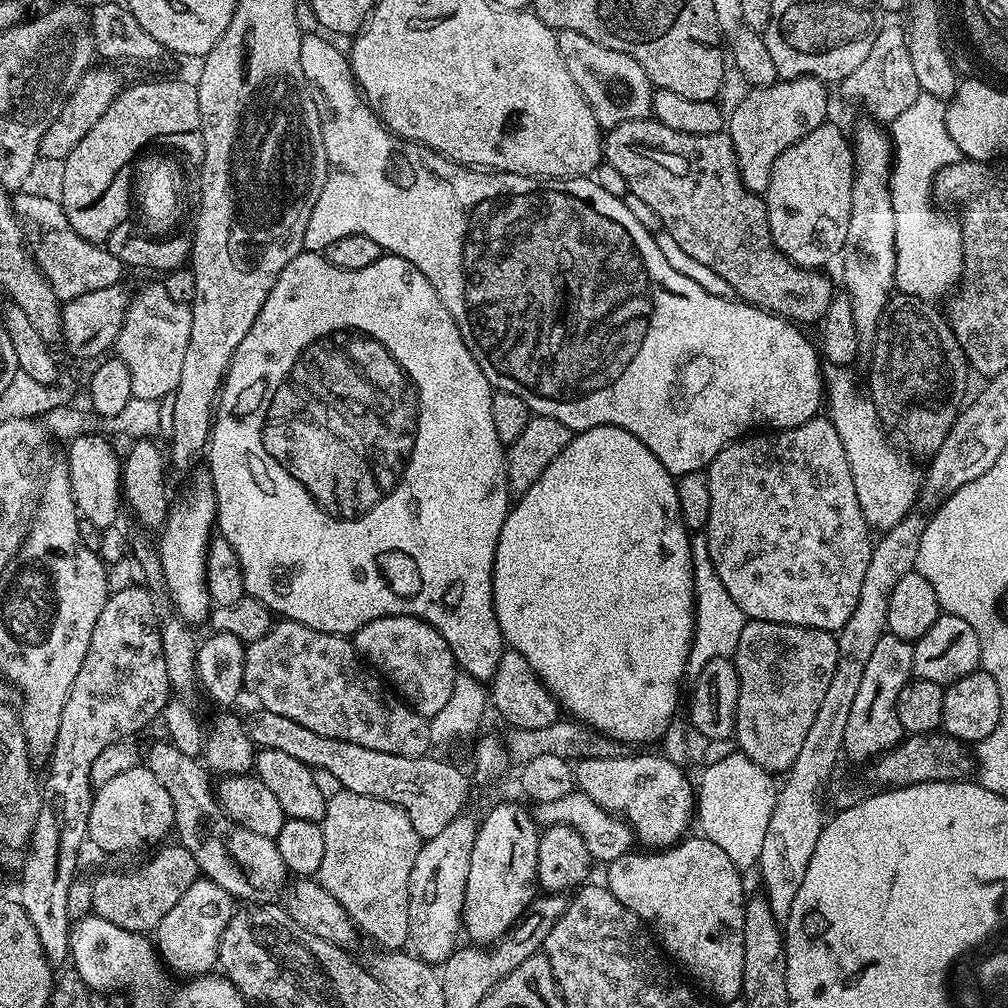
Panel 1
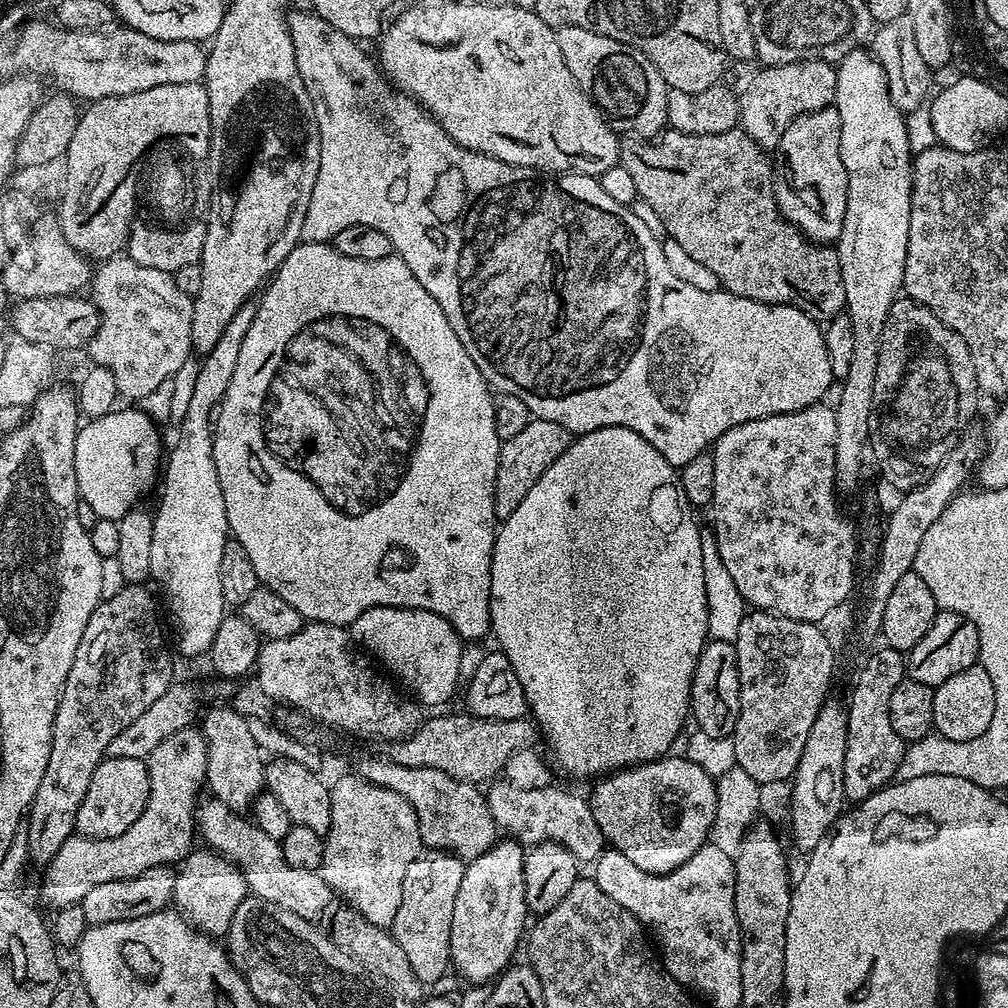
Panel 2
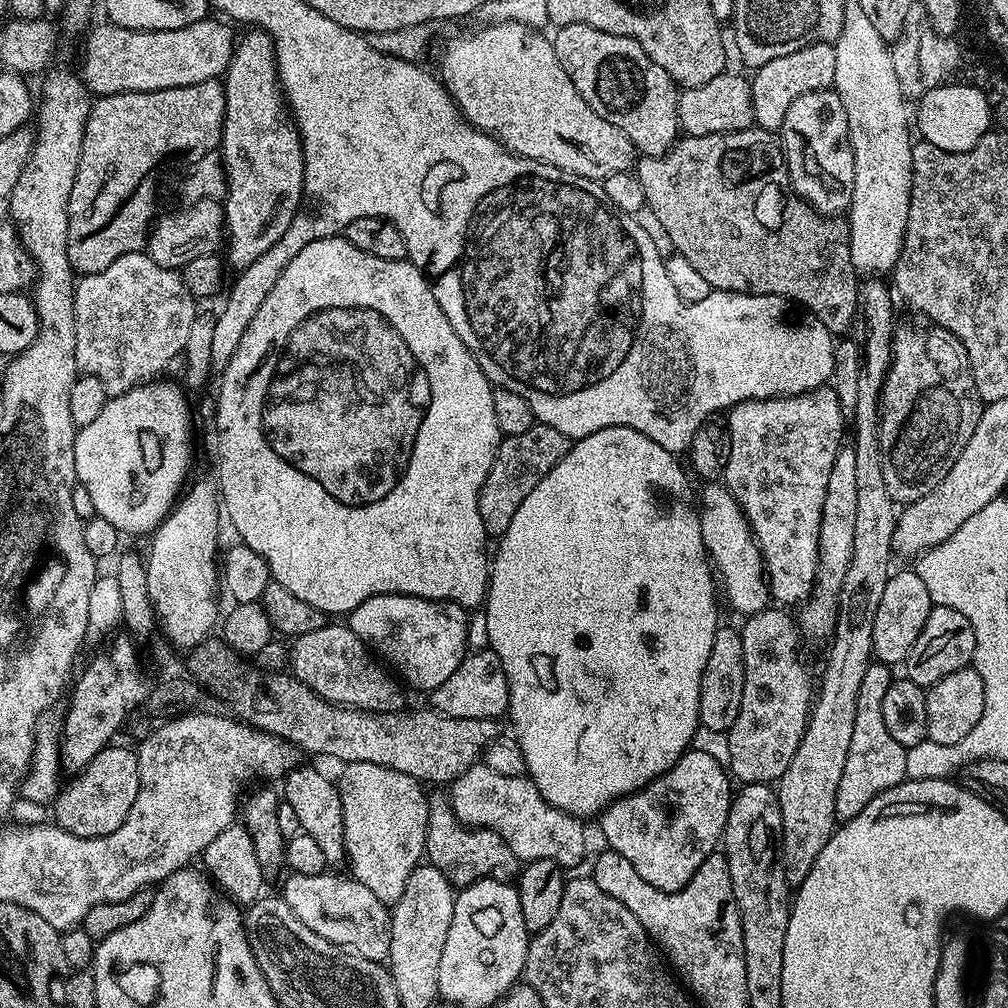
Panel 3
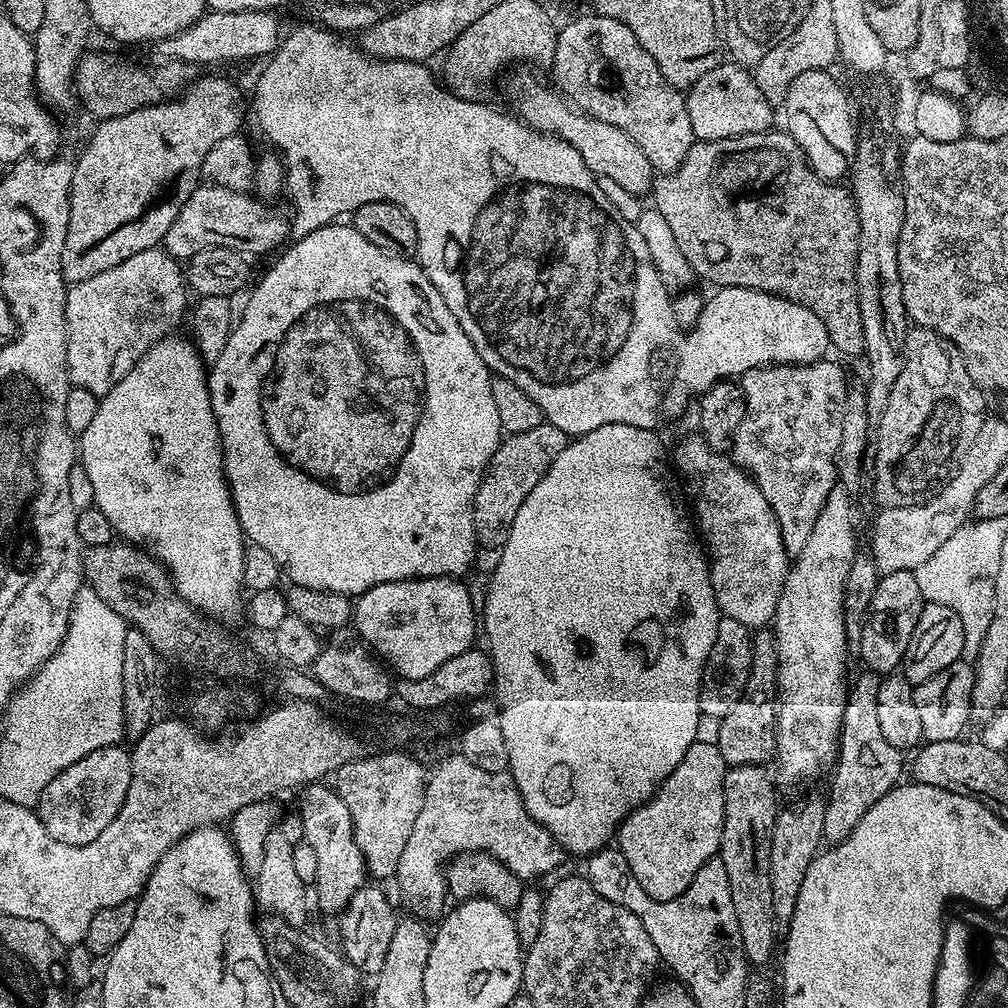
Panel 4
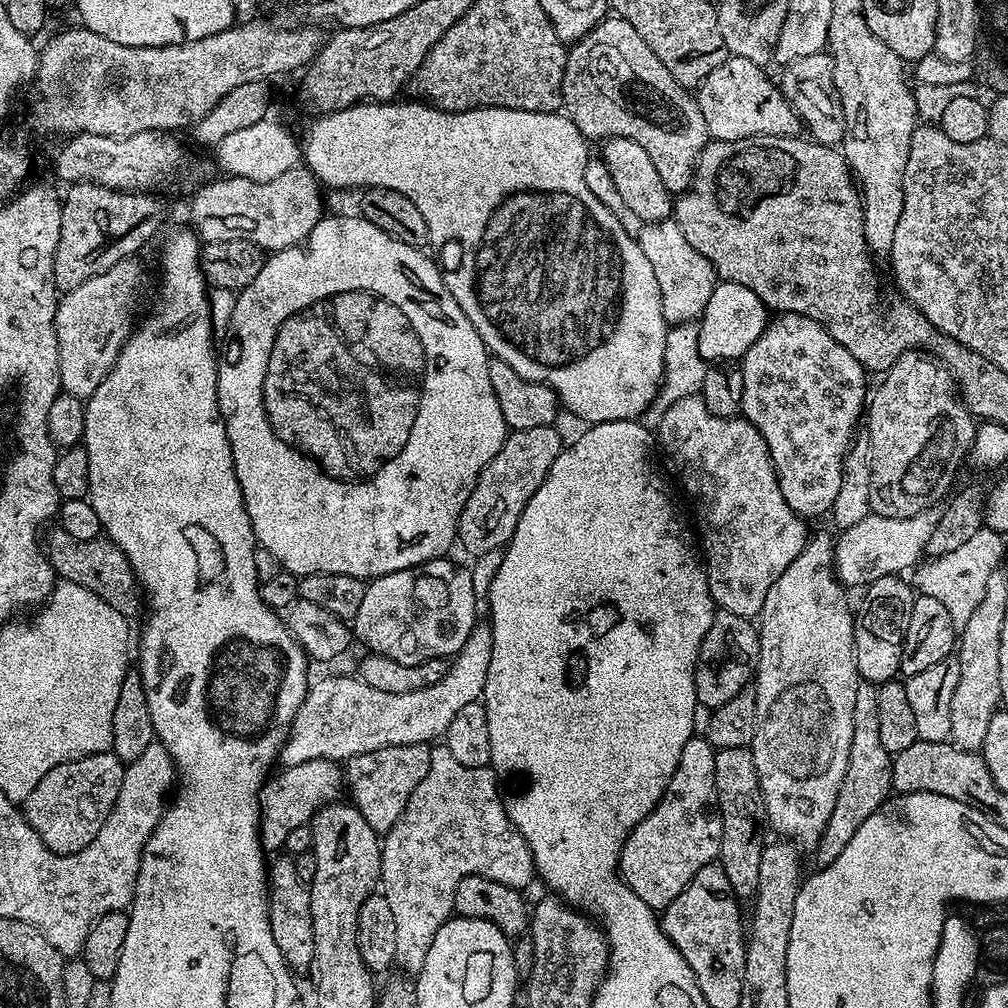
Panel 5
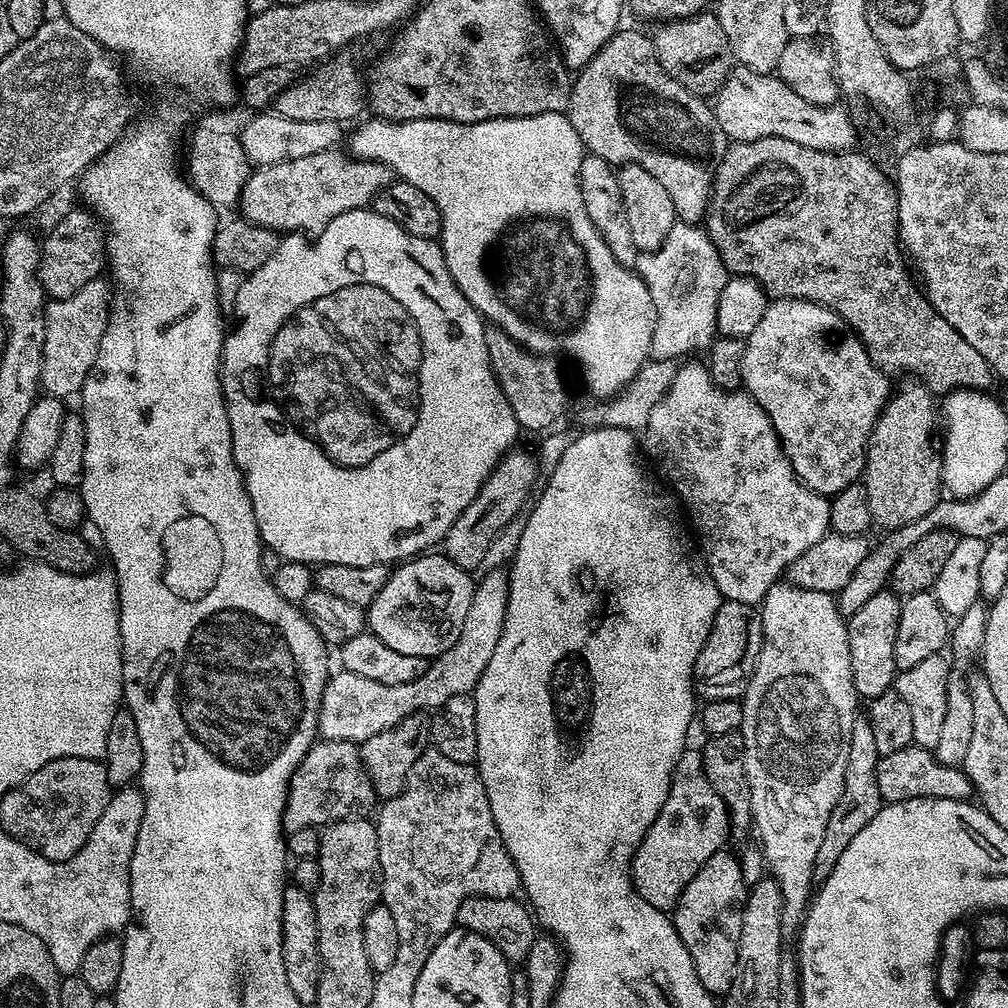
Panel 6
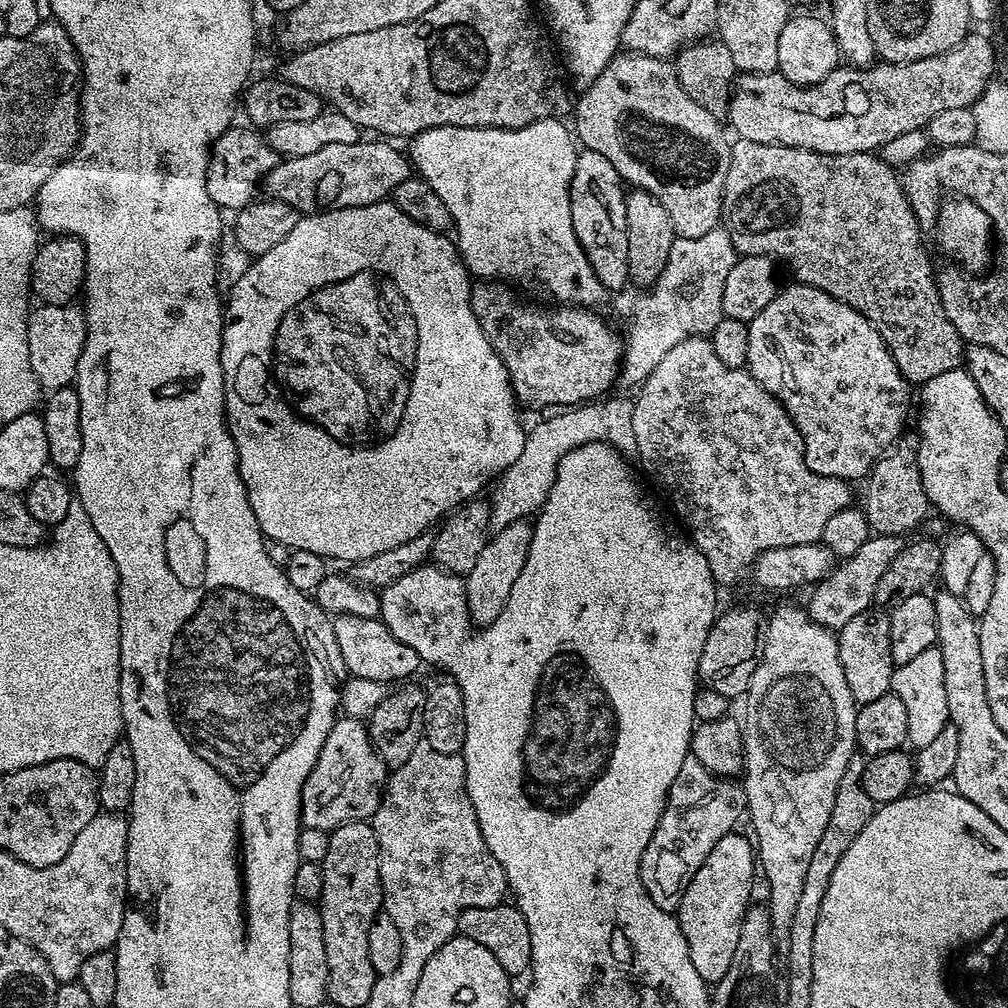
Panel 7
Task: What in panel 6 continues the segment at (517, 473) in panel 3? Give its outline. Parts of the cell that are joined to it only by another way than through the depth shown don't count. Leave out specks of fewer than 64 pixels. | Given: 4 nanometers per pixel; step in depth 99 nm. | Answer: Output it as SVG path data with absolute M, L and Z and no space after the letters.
M509 450L504 453L504 457L486 478L486 482L478 490L478 494L470 502L470 506L466 506L466 510L462 510L462 514L458 514L454 526L450 526L450 530L444 536L443 555L449 556L460 568L479 569L482 558L485 557L490 542L497 537L498 531L512 520L517 519L521 515L520 507L524 503L526 503L525 505L529 503L528 491L531 490L532 483L536 480L538 460L533 453L532 457L528 452L516 451Z

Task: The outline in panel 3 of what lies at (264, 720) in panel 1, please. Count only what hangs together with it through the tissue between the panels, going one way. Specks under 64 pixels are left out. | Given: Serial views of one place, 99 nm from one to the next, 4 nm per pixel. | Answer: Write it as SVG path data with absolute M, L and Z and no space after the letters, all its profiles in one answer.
M432 796L428 801L428 836L424 840L424 850L426 853L427 863L433 864L457 889L462 889L468 884L473 884L479 880L494 879L515 881L520 875L522 861L516 857L514 850L506 846L504 839L494 830L489 828L474 828L464 825L460 819L453 814L451 803L440 796Z

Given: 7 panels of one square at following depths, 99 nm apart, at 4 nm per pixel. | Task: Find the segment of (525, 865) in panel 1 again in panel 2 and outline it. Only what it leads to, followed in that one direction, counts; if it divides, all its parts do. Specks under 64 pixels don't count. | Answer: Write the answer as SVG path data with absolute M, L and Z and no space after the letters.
M504 838L477 860L467 861L462 874L462 886L458 886L458 899L454 901L454 922L450 922L450 964L469 985L484 986L495 981L513 963L512 955L525 939L526 925L530 920L526 906L525 851L525 845L511 838Z

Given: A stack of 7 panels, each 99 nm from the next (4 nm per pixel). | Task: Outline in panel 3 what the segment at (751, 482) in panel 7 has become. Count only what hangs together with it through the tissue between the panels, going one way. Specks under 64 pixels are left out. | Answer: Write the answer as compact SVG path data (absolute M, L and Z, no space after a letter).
M708 482L703 485L704 493L698 496L698 515L700 518L700 529L702 530L702 542L706 546L708 555L718 573L719 587L722 596L728 599L728 604L736 612L741 612L741 617L747 618L762 609L769 607L770 593L768 582L764 571L764 559L760 557L760 547L756 545L752 535L752 528L748 519L744 517L744 511L738 506L738 502L729 494L727 488L720 482Z

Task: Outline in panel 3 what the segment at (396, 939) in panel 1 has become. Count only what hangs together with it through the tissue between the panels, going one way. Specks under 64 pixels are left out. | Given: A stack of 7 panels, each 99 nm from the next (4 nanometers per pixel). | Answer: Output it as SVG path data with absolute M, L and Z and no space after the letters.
M350 762L343 765L339 769L340 780L338 779L338 787L340 789L340 801L342 802L342 830L344 831L344 855L346 857L347 867L352 867L350 871L351 879L362 882L362 886L366 886L366 890L370 890L370 894L374 894L374 898L378 898L385 905L391 906L395 904L398 898L402 898L402 890L406 890L406 882L410 878L410 874L421 863L422 857L425 855L424 840L428 836L428 801L429 797L424 796L426 791L425 785L419 780L410 778L410 774L402 774L402 770L390 770L390 766L374 766L374 762Z

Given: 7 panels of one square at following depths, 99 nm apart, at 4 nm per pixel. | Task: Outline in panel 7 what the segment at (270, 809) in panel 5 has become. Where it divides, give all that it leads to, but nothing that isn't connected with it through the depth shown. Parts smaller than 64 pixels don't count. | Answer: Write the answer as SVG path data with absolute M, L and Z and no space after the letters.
M341 715L323 744L318 754L318 762L314 762L314 770L306 778L302 786L300 799L300 822L303 827L331 832L332 829L358 822L359 820L371 821L376 815L380 800L384 796L384 786L390 775L390 769L382 757L376 753L372 739L368 736L368 726L363 719L354 716Z

